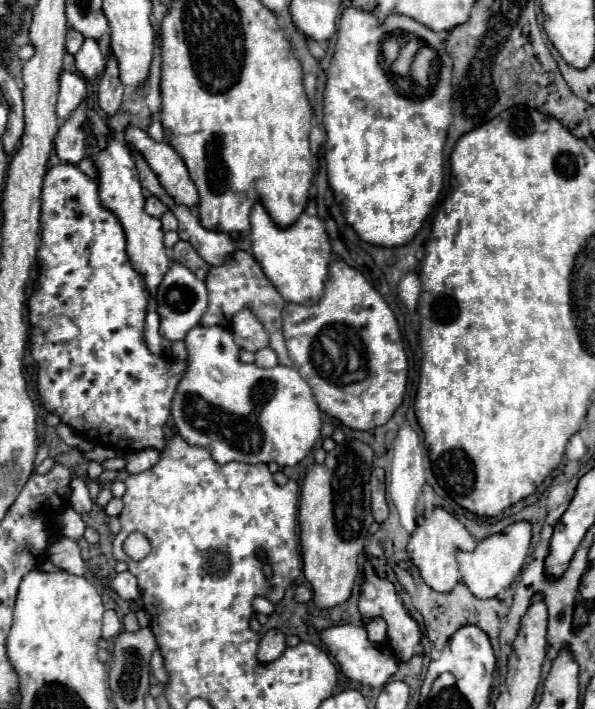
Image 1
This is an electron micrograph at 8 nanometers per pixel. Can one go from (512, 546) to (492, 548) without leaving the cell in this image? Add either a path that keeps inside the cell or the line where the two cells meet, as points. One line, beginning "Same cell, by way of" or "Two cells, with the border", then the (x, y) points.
Same cell, by way of (502, 547)

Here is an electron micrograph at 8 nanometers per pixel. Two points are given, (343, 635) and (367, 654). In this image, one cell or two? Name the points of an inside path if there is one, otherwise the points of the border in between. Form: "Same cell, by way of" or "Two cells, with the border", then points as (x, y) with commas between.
Same cell, by way of (366, 655)

